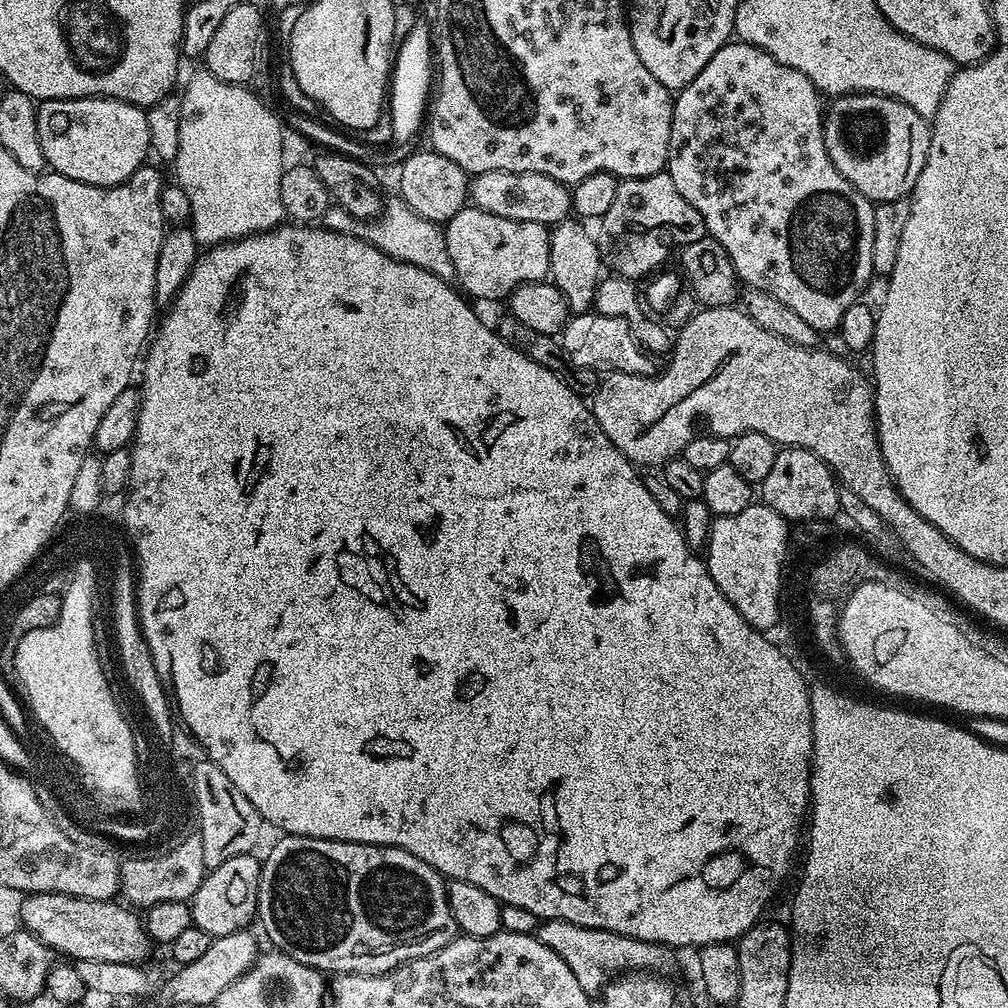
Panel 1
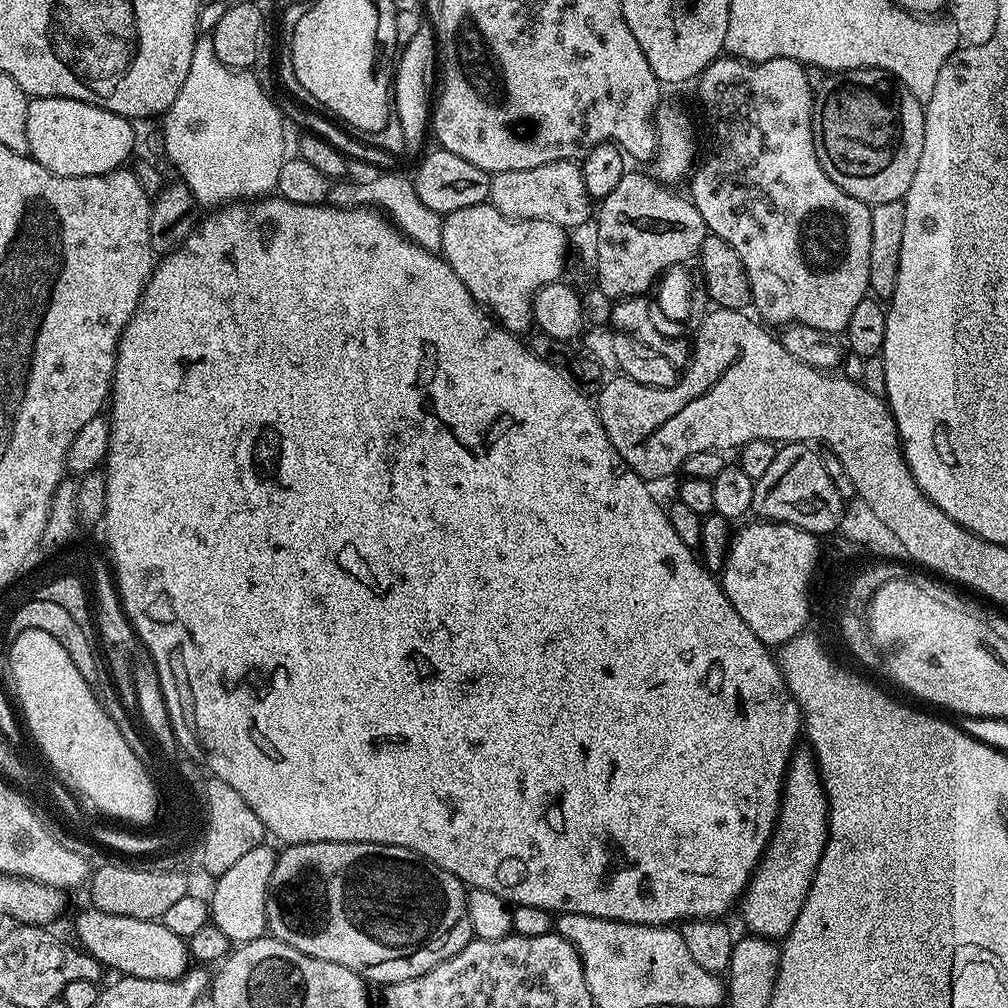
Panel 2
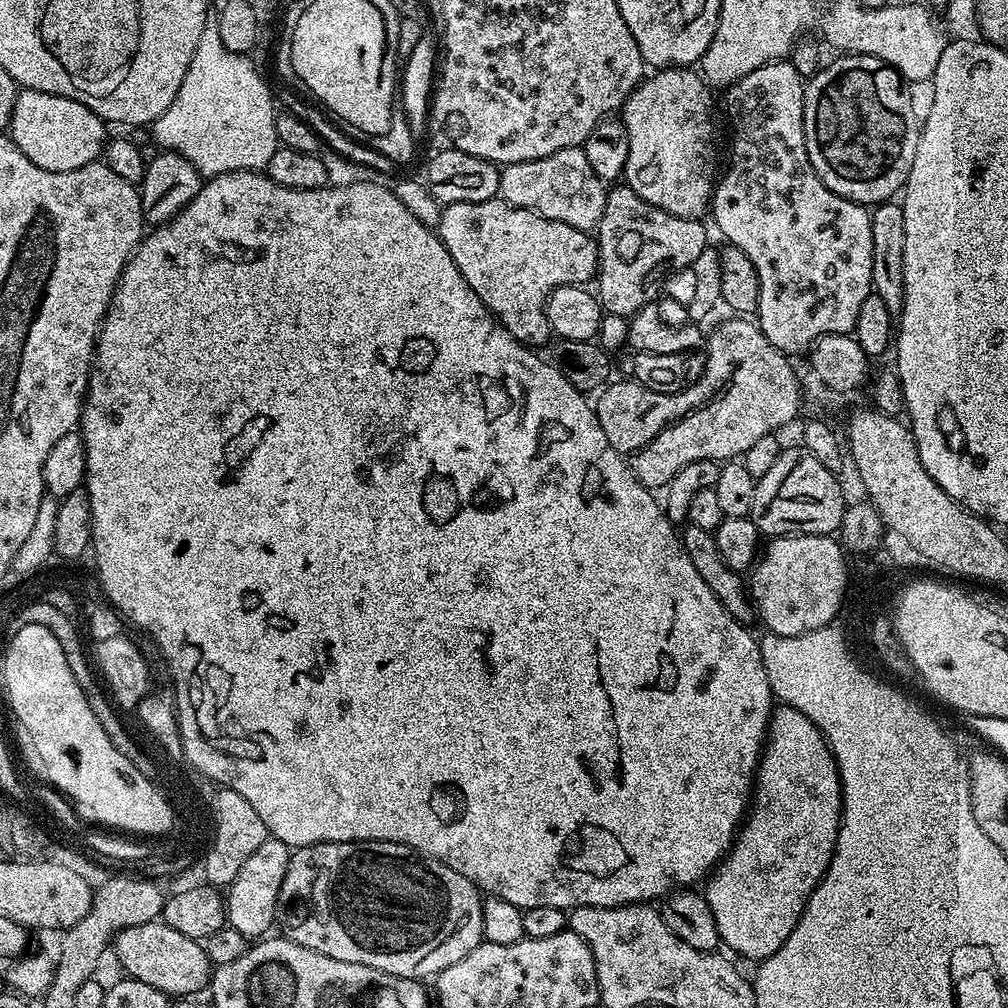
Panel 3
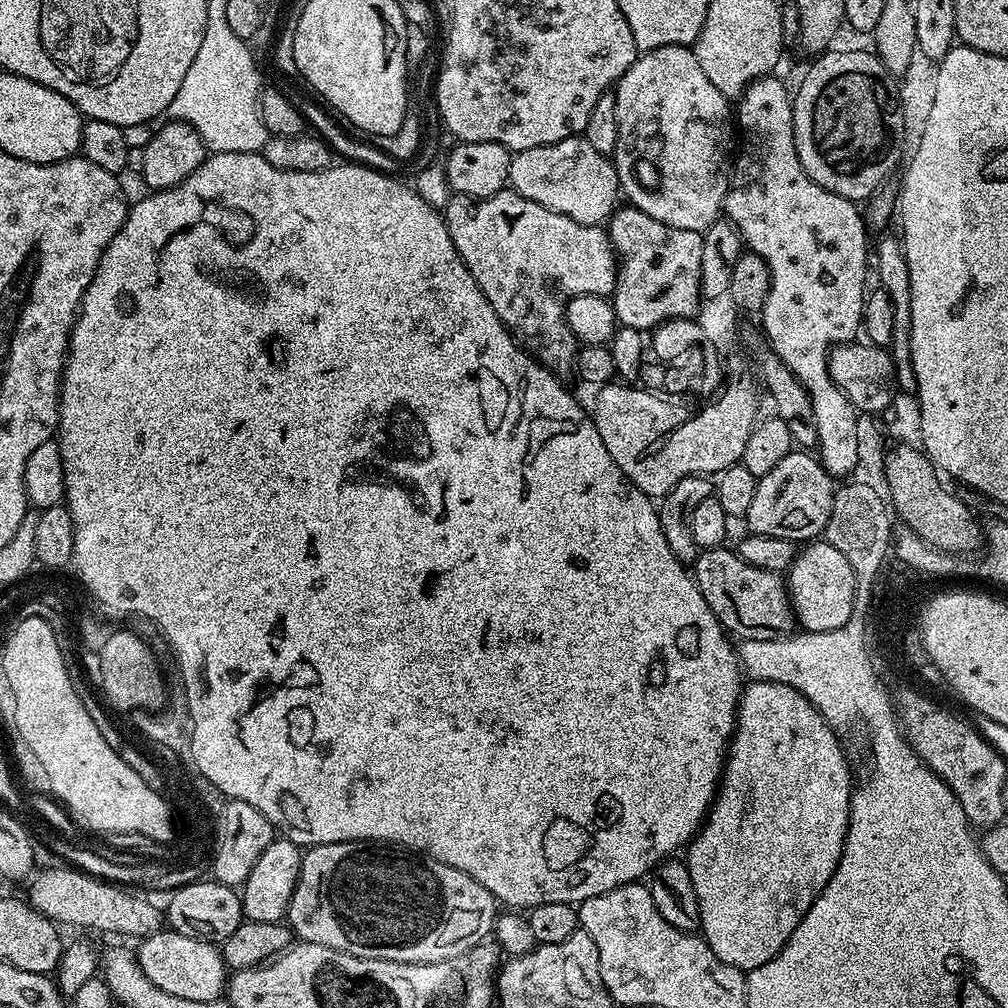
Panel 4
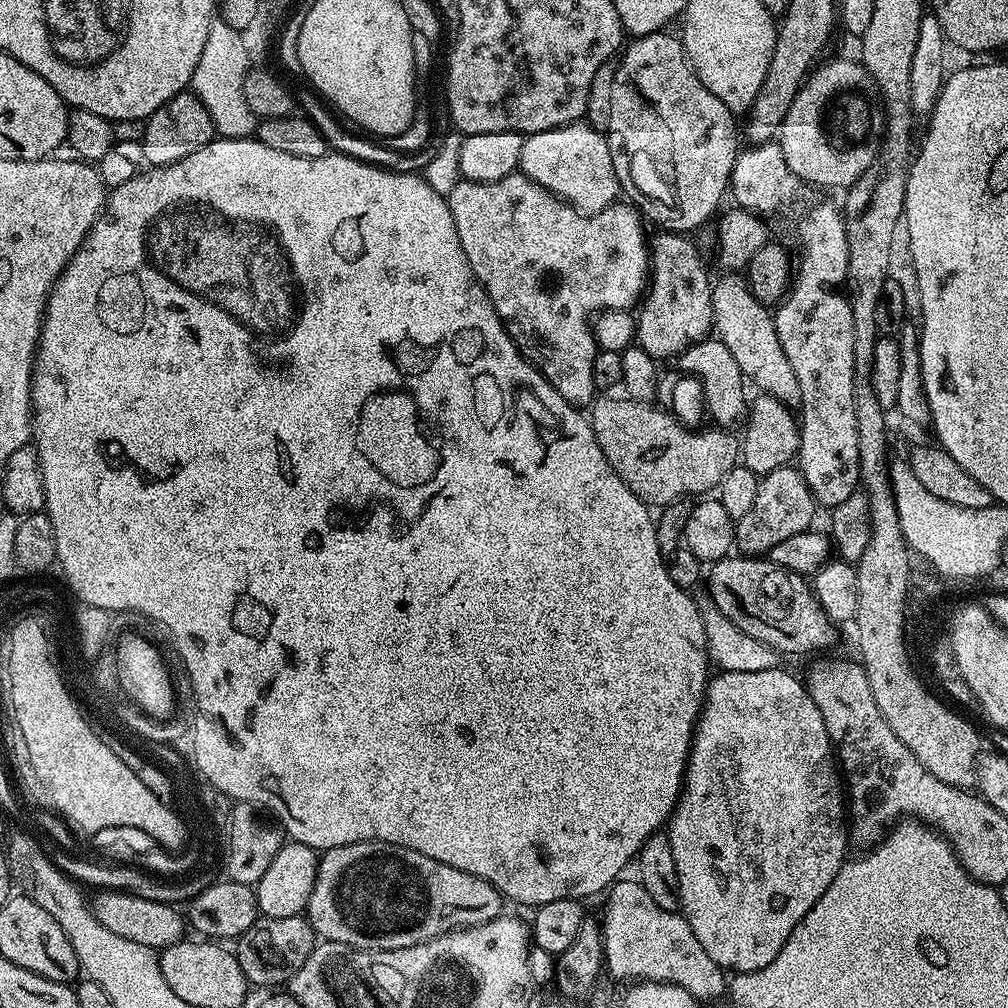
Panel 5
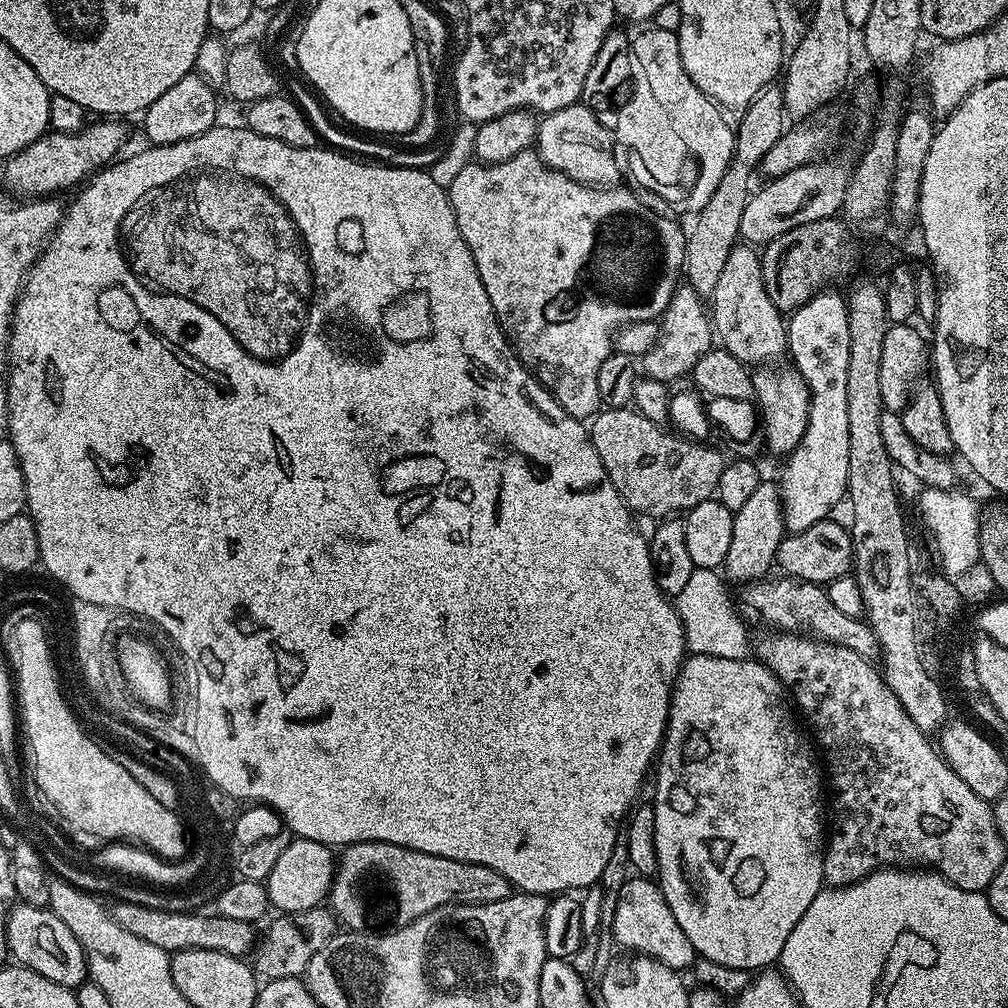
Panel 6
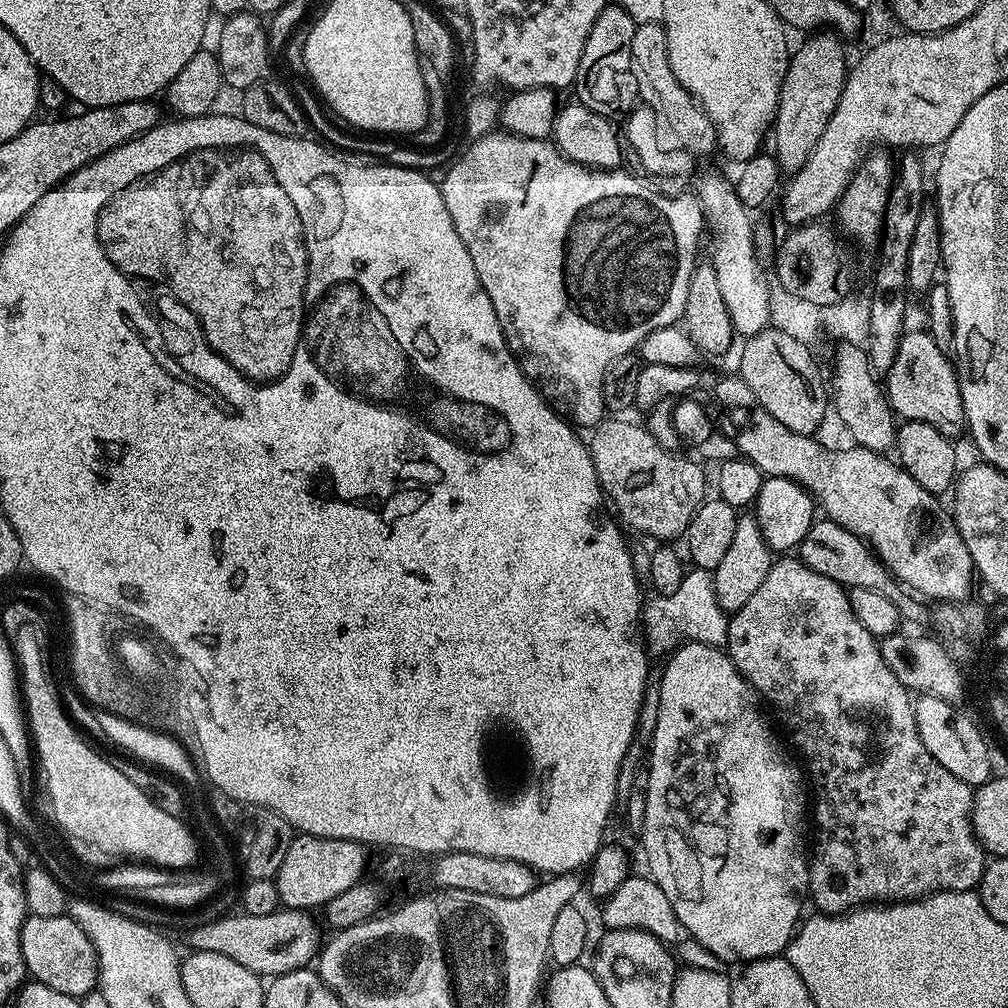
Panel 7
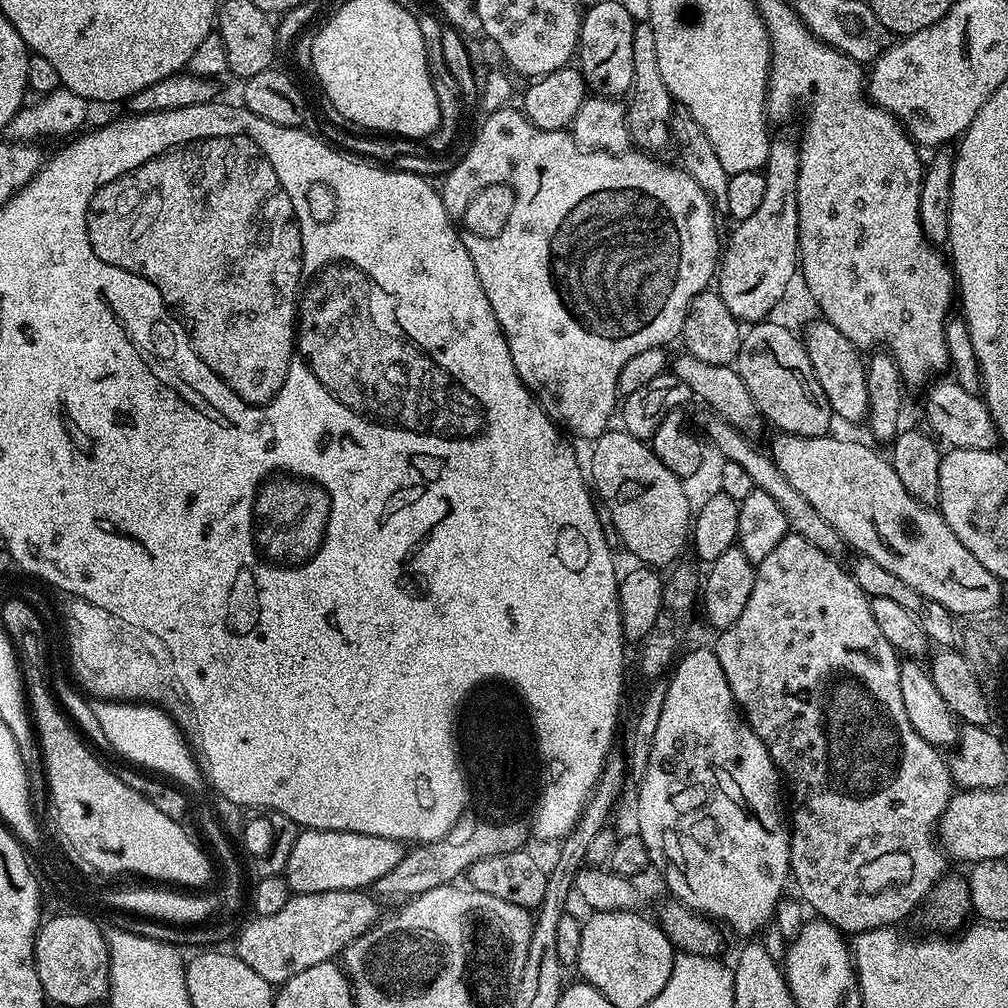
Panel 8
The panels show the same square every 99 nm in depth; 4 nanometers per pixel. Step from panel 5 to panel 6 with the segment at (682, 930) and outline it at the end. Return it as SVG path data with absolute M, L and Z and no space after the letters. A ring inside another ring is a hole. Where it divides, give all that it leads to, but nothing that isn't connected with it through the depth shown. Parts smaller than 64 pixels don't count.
M652 878L635 879L626 881L616 896L616 909L610 921L613 941L629 953L649 956L677 970L691 969L698 959L696 951L682 926L678 926L678 918L670 914L659 883Z

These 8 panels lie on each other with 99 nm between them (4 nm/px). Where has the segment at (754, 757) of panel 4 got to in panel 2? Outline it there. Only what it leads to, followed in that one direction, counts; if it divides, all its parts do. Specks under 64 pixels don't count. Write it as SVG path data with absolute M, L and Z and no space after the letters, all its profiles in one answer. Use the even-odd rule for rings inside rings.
M793 751L784 776L784 794L780 798L780 816L776 831L756 867L752 881L738 901L738 913L744 919L749 933L764 936L767 940L783 941L790 934L806 894L812 885L818 862L828 841L828 799L824 783L820 781L820 768L811 751Z

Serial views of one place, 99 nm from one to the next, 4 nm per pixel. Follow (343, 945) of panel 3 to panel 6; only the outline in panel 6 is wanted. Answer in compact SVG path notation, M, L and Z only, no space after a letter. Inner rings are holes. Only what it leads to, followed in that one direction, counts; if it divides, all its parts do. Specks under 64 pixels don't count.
M367 840L361 844L349 844L341 852L344 853L339 853L327 903L337 921L345 929L354 932L401 928L422 918L422 914L430 914L435 908L447 904L489 904L511 896L514 892L512 883L490 866L438 858L434 854L422 854L418 850L410 850L397 844Z

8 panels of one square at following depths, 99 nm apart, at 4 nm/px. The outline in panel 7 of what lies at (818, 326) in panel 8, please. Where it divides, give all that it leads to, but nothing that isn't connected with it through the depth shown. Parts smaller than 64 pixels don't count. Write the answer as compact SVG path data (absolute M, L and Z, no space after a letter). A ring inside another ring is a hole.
M841 341L834 356L834 390L832 410L846 426L857 447L874 452L887 453L896 441L896 416L888 404L883 387L876 382L869 366L867 351L861 347Z

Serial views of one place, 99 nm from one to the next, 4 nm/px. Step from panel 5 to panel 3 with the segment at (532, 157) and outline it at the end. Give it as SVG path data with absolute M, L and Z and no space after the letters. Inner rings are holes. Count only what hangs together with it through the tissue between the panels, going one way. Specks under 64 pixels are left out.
M583 147L558 150L558 154L546 158L514 162L500 168L499 199L515 208L536 212L542 218L566 222L566 226L574 226L586 233L591 233L599 225L602 210L606 210L608 193L605 181L594 174L594 166L590 166L590 158L586 158Z

